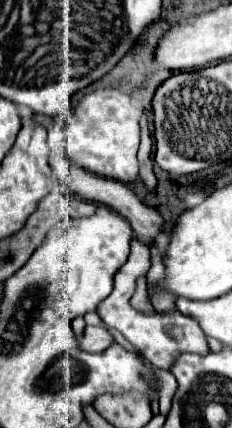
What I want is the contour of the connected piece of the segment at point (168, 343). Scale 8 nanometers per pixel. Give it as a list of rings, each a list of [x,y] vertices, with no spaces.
[[[132,241],[132,253],[128,261],[122,265],[122,269],[114,275],[114,291],[98,305],[98,315],[106,327],[120,331],[150,363],[168,369],[180,353],[200,353],[200,355],[208,353],[208,343],[198,321],[192,321],[192,317],[182,315],[180,311],[142,313],[130,305],[130,297],[134,295],[136,289],[136,279],[140,275],[146,275],[150,265],[152,263],[148,247],[140,245],[140,241]]]

